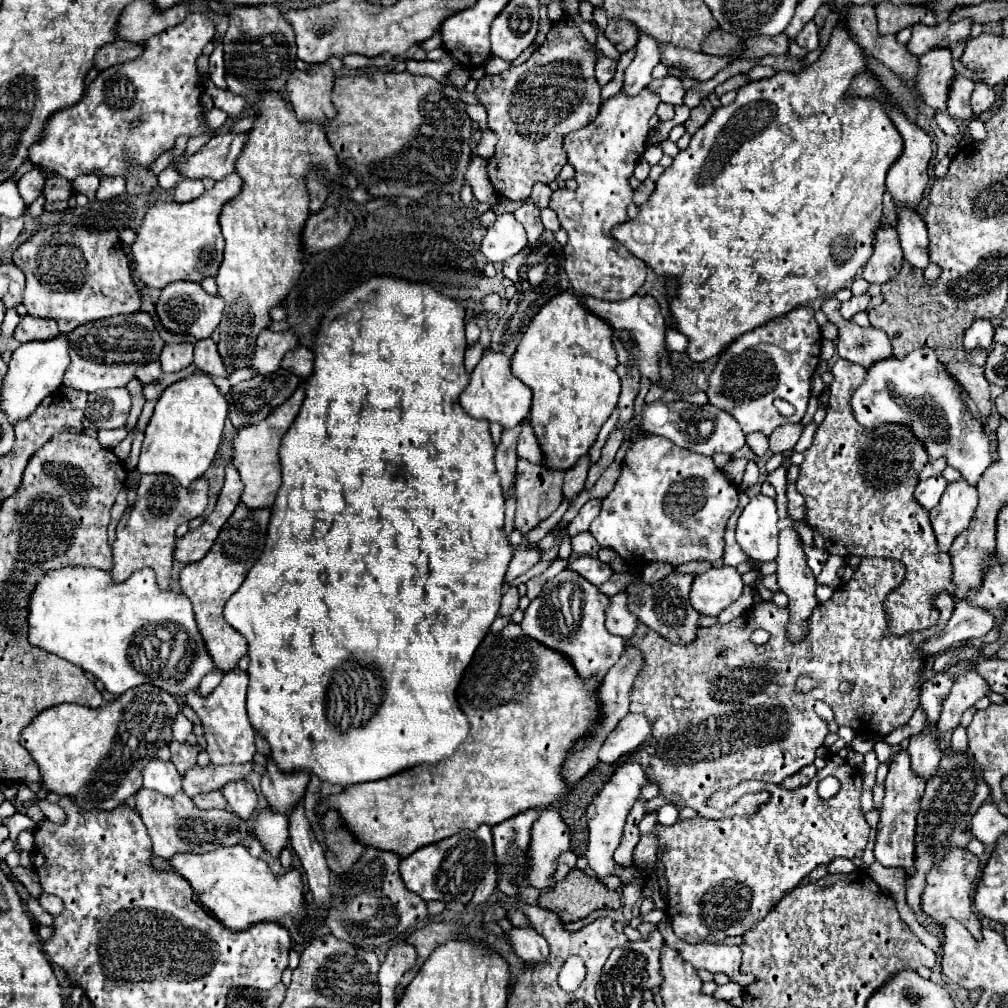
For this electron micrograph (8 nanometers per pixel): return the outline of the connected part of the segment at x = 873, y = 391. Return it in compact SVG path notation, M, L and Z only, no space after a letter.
M928 348L910 352L904 360L890 358L868 368L866 382L852 396L852 410L856 420L866 428L876 428L886 422L908 424L914 436L926 444L930 458L946 456L948 466L960 470L972 486L978 484L992 462L990 440L984 434L982 422L962 402L960 388Z

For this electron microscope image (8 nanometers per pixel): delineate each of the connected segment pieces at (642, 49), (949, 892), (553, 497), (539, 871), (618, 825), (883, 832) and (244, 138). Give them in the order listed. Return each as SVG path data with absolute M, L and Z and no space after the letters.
M640 34L640 40L634 50L636 56L624 74L624 90L632 96L650 84L652 70L660 62L660 42L652 40L652 36Z
M952 850L938 866L934 866L926 876L926 888L922 894L922 910L932 916L936 922L954 918L962 922L970 934L978 940L982 936L982 924L972 908L972 892L978 882L978 856L964 850Z
M518 460L516 472L516 518L514 526L520 534L530 532L542 520L546 520L562 502L562 484L564 484L564 470L546 468L544 464L528 464L528 460Z
M540 810L540 818L532 826L532 842L528 850L528 880L534 888L546 888L558 866L558 856L570 850L570 830L560 812Z
M628 760L628 762L624 762L624 764L618 766L618 770L614 772L614 776L606 782L606 786L602 788L602 792L588 806L586 816L588 816L590 836L588 836L588 848L586 848L584 856L588 858L588 864L596 872L598 878L614 876L616 862L614 862L612 854L614 854L614 850L618 848L618 844L620 844L620 840L624 836L626 818L628 818L634 802L638 800L638 796L640 796L640 792L642 792L642 788L646 784L650 784L650 780L648 780L648 774L646 774L644 766L640 762Z
M902 750L892 758L890 772L884 784L886 784L886 796L880 812L874 858L886 868L900 866L906 870L906 874L912 874L914 872L914 830L916 830L916 816L920 812L920 796L924 794L924 782L918 776L914 776L914 772L910 770L908 752Z
M214 134L208 144L204 144L194 156L188 160L176 158L178 170L190 178L212 178L212 180L222 180L224 176L232 174L236 170L236 160L240 152L244 150L244 144L248 142L248 134Z

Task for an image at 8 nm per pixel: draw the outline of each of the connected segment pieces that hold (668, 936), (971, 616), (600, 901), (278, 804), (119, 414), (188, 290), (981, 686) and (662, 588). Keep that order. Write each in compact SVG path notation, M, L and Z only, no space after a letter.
M662 920L658 924L660 934L664 936L664 942L678 950L680 958L690 962L696 970L708 970L708 972L724 972L728 974L732 981L737 982L741 986L747 986L756 979L744 979L743 975L738 972L740 968L740 960L742 960L742 952L738 946L732 944L688 944L688 942L680 942L680 938L674 936L668 920Z
M956 602L952 618L944 626L942 634L926 640L922 646L922 652L924 652L924 656L936 656L938 652L952 648L960 642L982 638L986 632L992 630L994 624L996 622L990 612L970 606L968 602Z
M572 868L558 886L542 892L538 902L544 910L558 914L558 918L568 924L600 908L620 908L620 894L608 890L596 878L588 878L582 870Z
M268 760L268 768L262 776L260 788L262 788L262 794L266 796L270 808L274 812L280 812L286 818L290 818L292 810L302 802L302 796L308 788L308 780L310 780L310 776L306 772L284 774Z
M126 388L92 392L88 396L86 418L96 428L122 428L126 426L130 406L132 406L132 398Z
M174 282L162 290L162 294L156 302L156 312L168 330L192 334L194 338L208 338L222 320L224 300L220 300L218 294L212 296L212 294L204 292L202 286L196 282Z
M960 672L954 680L950 696L942 704L942 714L936 724L938 740L946 732L952 732L960 724L962 714L970 706L974 706L982 696L988 696L990 692L992 692L990 684L982 676L978 676L976 672Z
M668 574L664 580L644 586L640 580L630 584L626 594L628 594L628 608L632 614L638 616L640 622L650 626L654 632L664 636L666 640L672 640L674 644L692 644L696 640L698 632L698 620L700 612L692 608L690 604L690 586L692 586L694 576L692 574Z

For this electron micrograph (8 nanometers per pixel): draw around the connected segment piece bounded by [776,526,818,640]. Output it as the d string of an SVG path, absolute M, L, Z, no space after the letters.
M794 526L786 528L780 532L780 552L778 552L778 558L776 558L776 564L778 564L778 572L776 572L776 578L778 578L778 586L780 590L790 598L790 624L788 624L788 634L790 634L790 640L800 640L806 630L804 630L804 622L808 620L808 616L812 614L814 606L818 604L816 596L814 596L814 586L816 586L816 578L810 570L810 566L806 564L806 554L804 554L804 542L800 538L800 534L796 532Z

